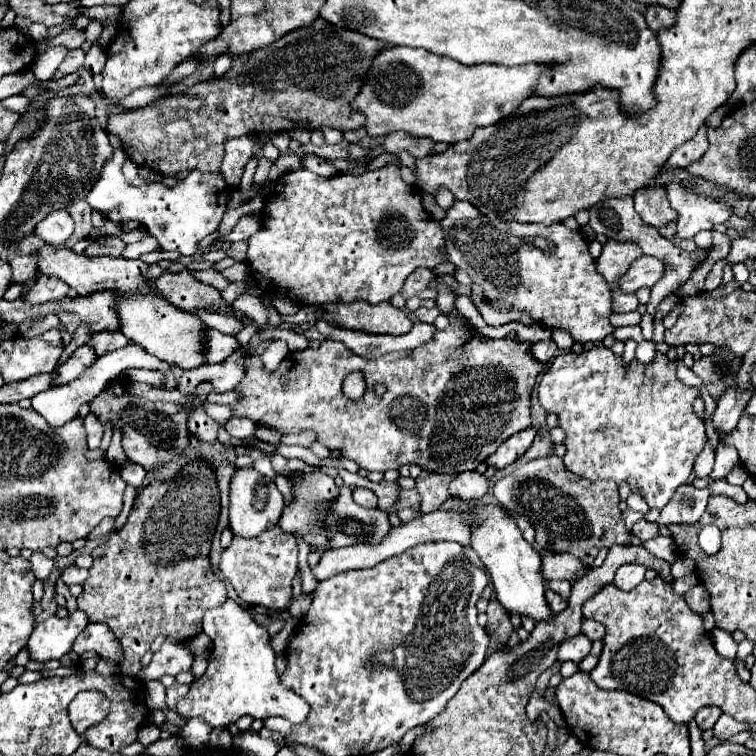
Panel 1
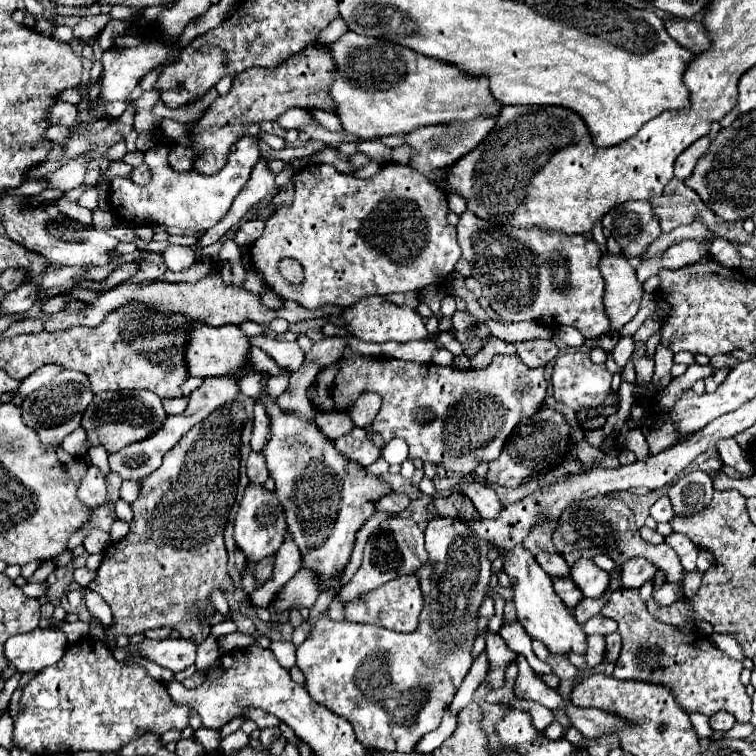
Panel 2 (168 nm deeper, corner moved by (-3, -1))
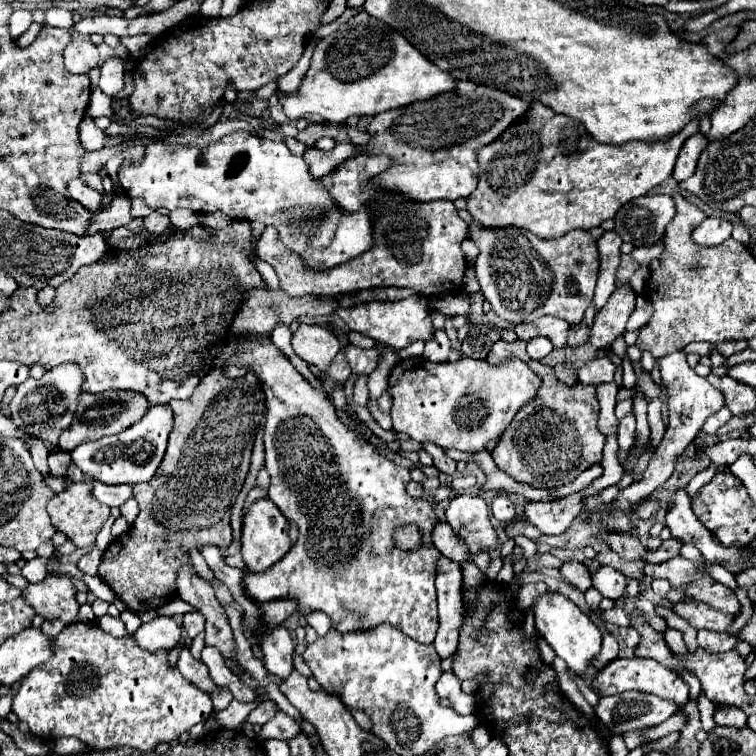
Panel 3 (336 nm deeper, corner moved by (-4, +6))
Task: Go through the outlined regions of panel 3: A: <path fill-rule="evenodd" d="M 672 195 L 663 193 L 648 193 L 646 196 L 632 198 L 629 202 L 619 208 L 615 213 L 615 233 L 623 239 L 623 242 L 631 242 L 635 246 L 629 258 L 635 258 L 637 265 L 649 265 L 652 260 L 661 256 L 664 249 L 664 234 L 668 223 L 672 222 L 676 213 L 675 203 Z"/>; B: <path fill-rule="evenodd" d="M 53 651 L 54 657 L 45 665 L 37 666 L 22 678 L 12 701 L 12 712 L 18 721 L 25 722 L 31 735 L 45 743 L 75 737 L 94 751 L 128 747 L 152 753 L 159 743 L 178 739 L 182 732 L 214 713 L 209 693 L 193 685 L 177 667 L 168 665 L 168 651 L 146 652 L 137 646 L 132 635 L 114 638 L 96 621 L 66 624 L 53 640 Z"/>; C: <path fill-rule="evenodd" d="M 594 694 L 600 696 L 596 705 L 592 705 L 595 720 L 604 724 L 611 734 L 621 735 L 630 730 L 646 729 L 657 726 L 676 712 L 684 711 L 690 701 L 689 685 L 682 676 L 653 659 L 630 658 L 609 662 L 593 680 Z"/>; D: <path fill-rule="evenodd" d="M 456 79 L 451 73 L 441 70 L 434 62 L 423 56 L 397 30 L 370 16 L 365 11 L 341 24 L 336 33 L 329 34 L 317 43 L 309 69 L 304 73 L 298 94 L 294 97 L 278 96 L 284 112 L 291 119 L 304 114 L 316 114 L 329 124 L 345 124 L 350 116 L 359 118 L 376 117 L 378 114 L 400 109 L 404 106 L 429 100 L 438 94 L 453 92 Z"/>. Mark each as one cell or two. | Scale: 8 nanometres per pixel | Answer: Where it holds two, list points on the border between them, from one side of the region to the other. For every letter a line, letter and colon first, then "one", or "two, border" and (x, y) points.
A: two, border (662, 238), (651, 244), (635, 247)
B: one
C: two, border (600, 697), (635, 689), (669, 698), (678, 711)
D: one

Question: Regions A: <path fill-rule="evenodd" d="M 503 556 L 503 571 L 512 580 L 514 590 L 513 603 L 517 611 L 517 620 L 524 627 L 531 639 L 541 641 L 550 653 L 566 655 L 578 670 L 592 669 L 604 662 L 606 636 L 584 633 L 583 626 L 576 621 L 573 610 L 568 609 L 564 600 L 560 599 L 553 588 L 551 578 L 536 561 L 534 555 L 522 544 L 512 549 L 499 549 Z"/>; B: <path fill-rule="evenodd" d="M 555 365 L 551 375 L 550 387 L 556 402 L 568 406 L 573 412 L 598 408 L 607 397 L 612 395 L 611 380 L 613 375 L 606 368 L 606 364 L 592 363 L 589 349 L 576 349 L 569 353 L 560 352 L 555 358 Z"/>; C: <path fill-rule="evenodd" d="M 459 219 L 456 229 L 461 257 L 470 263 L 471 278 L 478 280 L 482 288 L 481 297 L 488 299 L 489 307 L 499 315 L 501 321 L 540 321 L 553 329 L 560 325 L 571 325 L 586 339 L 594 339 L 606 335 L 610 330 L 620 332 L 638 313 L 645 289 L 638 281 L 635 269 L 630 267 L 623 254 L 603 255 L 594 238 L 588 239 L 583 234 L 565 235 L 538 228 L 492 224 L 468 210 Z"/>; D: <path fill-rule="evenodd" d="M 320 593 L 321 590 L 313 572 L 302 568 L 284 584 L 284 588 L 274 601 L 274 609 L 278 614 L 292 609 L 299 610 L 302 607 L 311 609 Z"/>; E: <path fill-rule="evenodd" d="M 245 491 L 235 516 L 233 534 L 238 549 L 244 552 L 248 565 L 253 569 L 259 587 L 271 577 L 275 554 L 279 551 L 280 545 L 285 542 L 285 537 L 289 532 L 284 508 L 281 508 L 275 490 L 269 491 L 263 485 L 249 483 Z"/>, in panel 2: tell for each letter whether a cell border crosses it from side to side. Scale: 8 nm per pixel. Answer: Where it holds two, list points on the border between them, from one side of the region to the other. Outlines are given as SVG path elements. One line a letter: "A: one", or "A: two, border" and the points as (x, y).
A: two, border (587, 636), (586, 651), (581, 654), (572, 652), (567, 656)
B: one
C: two, border (603, 256), (599, 259), (598, 267), (604, 281), (602, 304), (609, 330)
D: one
E: two, border (274, 555), (272, 554), (254, 563), (252, 561), (248, 563)

